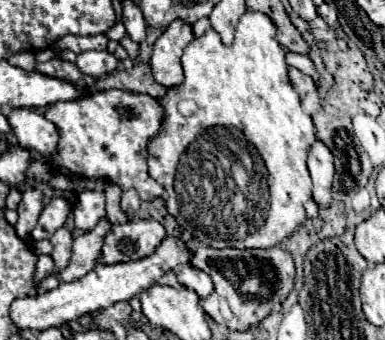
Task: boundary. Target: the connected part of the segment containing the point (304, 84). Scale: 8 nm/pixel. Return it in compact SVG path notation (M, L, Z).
M290 68L288 76L290 76L290 82L292 82L294 90L300 94L300 98L304 98L308 92L314 92L314 90L316 90L316 86L314 86L312 78L310 78L310 76L306 76L304 72L300 72L298 68Z

